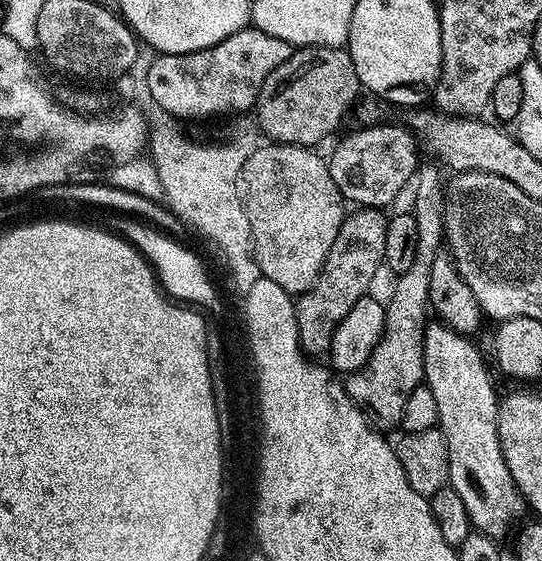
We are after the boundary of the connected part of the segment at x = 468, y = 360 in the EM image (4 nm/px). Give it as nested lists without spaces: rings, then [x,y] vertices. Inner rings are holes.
[[[430,323],[426,326],[426,346],[424,347],[424,359],[426,360],[426,375],[424,378],[425,385],[430,388],[432,395],[436,398],[436,407],[438,408],[438,425],[442,430],[442,434],[446,436],[446,446],[448,447],[448,463],[450,464],[450,480],[449,488],[456,491],[456,495],[460,495],[460,500],[464,502],[464,507],[468,507],[468,515],[470,516],[471,526],[479,533],[488,533],[498,535],[501,529],[506,529],[510,525],[510,521],[514,521],[521,515],[522,509],[524,513],[524,502],[518,488],[514,486],[512,475],[508,471],[508,467],[504,463],[504,455],[502,454],[502,443],[498,437],[498,416],[500,408],[499,394],[494,394],[494,385],[490,382],[490,373],[486,370],[486,361],[482,358],[482,353],[473,345],[471,338],[465,333],[458,333],[454,329],[441,323]]]

